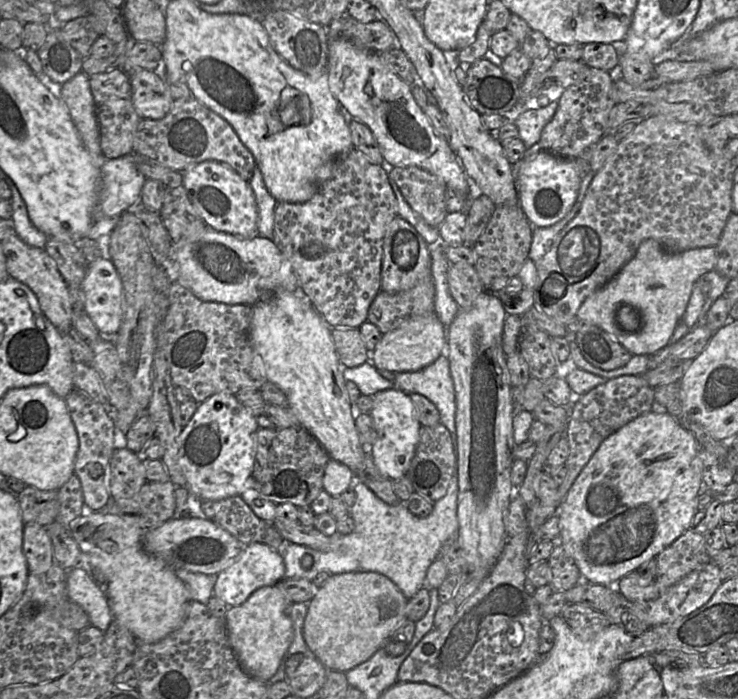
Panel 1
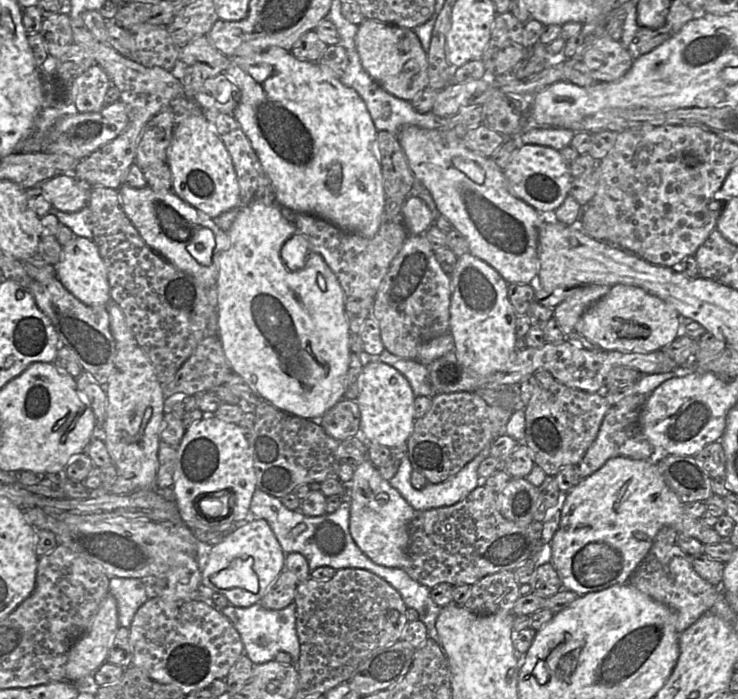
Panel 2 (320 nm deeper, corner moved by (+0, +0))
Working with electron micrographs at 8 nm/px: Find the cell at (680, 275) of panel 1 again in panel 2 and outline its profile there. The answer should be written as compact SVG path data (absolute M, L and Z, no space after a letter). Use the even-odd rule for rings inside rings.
M615 284L583 313L575 331L603 350L648 353L669 345L682 326L679 313L662 299L637 286Z

